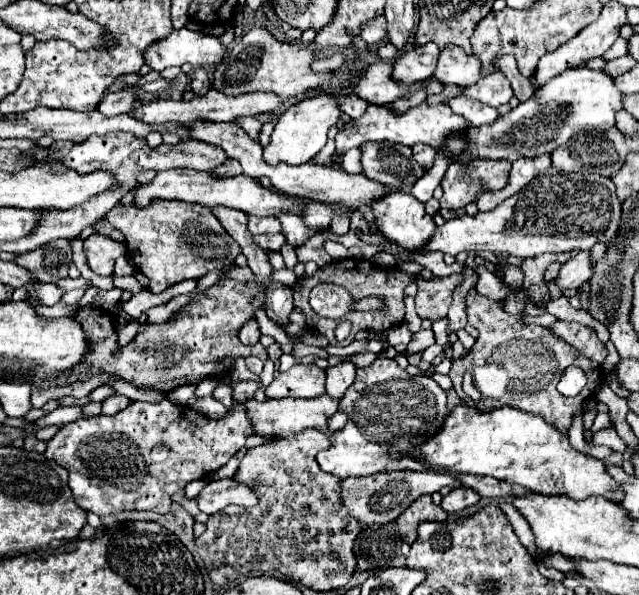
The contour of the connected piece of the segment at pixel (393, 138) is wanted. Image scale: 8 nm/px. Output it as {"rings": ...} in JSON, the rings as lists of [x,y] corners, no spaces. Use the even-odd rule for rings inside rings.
{"rings":[[[371,104],[369,110],[359,118],[359,120],[351,120],[349,124],[345,124],[345,130],[339,132],[335,136],[335,144],[337,144],[337,152],[339,158],[343,158],[343,154],[349,148],[357,148],[363,142],[401,142],[405,146],[415,146],[419,142],[433,146],[437,152],[441,152],[445,148],[445,140],[449,138],[449,134],[465,134],[465,130],[469,128],[469,122],[465,122],[465,118],[453,114],[453,110],[449,110],[449,106],[445,104],[435,104],[435,106],[415,106],[411,110],[407,110],[405,114],[393,114],[391,110],[387,110],[385,106],[375,106]]]}

